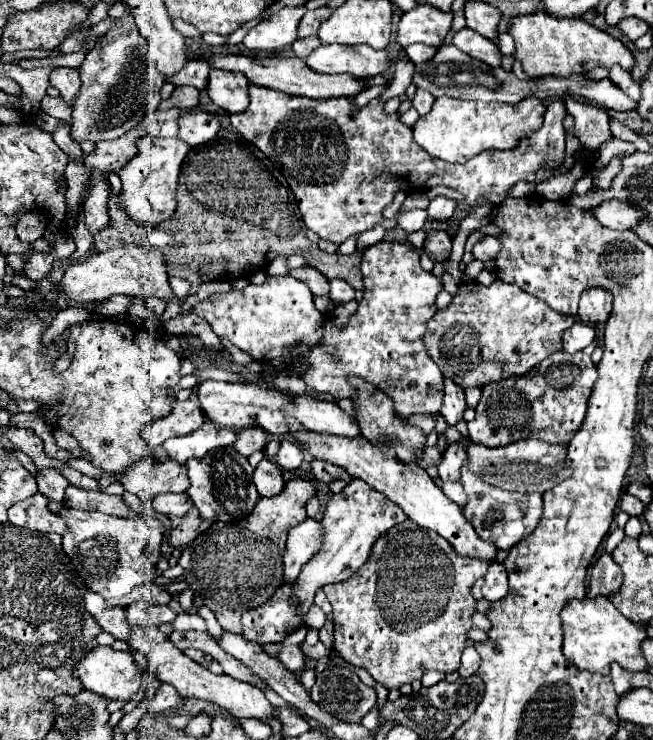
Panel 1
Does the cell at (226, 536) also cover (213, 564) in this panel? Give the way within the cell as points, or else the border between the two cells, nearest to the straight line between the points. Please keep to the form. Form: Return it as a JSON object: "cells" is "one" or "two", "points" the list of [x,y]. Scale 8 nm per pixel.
{"cells":"one","points":[[223,549]]}

